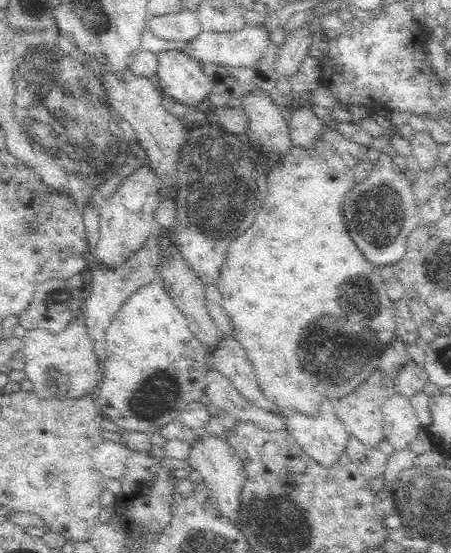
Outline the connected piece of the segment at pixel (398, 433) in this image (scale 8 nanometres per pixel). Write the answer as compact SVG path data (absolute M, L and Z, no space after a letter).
M397 393L392 395L383 404L382 412L386 440L395 450L407 449L422 427L409 398Z

